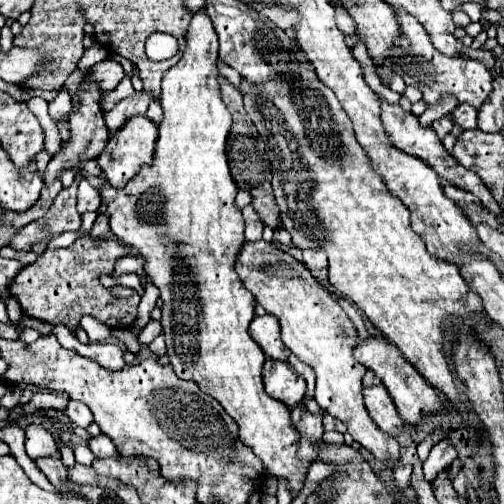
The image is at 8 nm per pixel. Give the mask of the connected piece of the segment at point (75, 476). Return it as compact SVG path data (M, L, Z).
M75 465L73 469L69 469L69 479L77 485L99 485L101 481L101 475L95 473L93 467L85 467L85 465Z

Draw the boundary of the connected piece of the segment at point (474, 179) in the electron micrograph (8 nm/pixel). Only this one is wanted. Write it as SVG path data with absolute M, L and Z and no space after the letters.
M381 103L381 119L383 119L385 129L387 129L391 141L393 141L393 145L395 145L397 149L401 149L401 151L405 151L405 153L409 153L409 155L413 155L413 157L423 159L427 165L431 165L431 167L437 171L437 175L439 175L443 181L449 181L451 185L473 193L475 197L481 199L481 203L483 203L493 215L503 217L503 209L501 209L501 205L493 199L493 193L485 187L485 183L483 183L471 169L467 169L467 167L463 167L461 163L457 163L457 159L451 157L451 155L445 151L443 143L437 139L437 135L435 135L435 131L433 131L431 127L421 127L419 121L417 121L417 117L415 117L413 113L405 113L399 105L387 105L387 103Z

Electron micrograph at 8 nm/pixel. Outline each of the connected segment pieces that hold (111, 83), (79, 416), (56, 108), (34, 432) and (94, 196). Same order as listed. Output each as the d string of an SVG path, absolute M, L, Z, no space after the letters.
M105 59L105 61L97 63L97 65L93 65L93 69L89 71L89 77L99 81L101 91L111 91L125 77L125 73L123 73L123 67L121 67L119 61Z
M69 401L69 405L67 405L65 413L69 415L69 419L71 419L77 427L87 429L87 427L93 423L93 415L91 415L89 407L87 407L87 405L83 405L81 401Z
M67 87L59 91L59 95L49 103L49 115L57 119L57 115L69 115L71 111L71 93Z
M29 425L27 427L27 437L25 437L25 451L31 459L39 459L39 457L60 457L57 441L53 439L53 435L39 427L39 425Z
M81 179L79 191L77 191L77 211L79 211L79 213L97 211L99 205L101 205L99 191L97 191L87 179Z

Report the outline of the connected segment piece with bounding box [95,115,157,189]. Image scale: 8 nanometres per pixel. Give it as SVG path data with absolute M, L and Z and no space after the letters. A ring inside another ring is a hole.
M145 115L129 117L121 129L111 133L109 143L105 145L105 149L101 151L101 155L95 161L101 167L105 179L115 189L123 189L127 185L127 181L139 171L139 167L143 163L151 163L151 153L153 153L153 147L155 147L155 137L157 137L157 125L149 117L145 117Z

